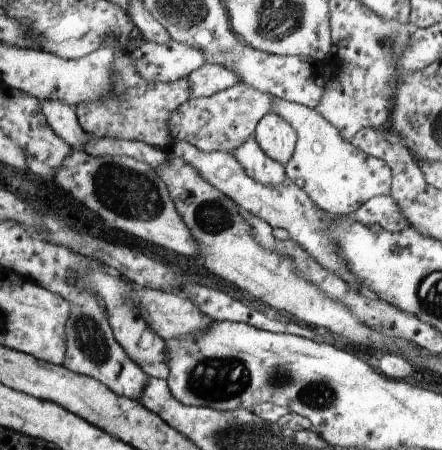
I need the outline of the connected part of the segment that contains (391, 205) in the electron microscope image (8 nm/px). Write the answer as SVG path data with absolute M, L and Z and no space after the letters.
M391 195L368 200L353 214L354 220L363 225L378 225L388 232L400 232L407 227L403 209Z

